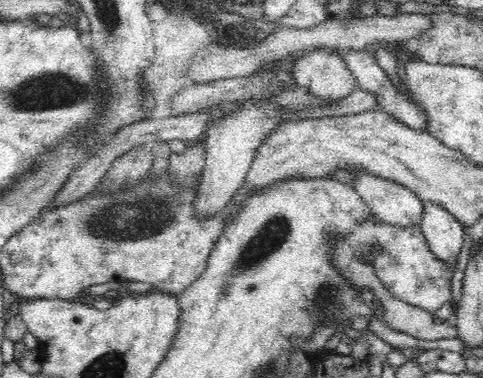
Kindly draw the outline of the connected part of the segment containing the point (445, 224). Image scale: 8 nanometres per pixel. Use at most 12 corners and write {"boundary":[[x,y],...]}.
{"boundary":[[422,200],[420,227],[434,256],[453,274],[464,227],[453,214]]}

